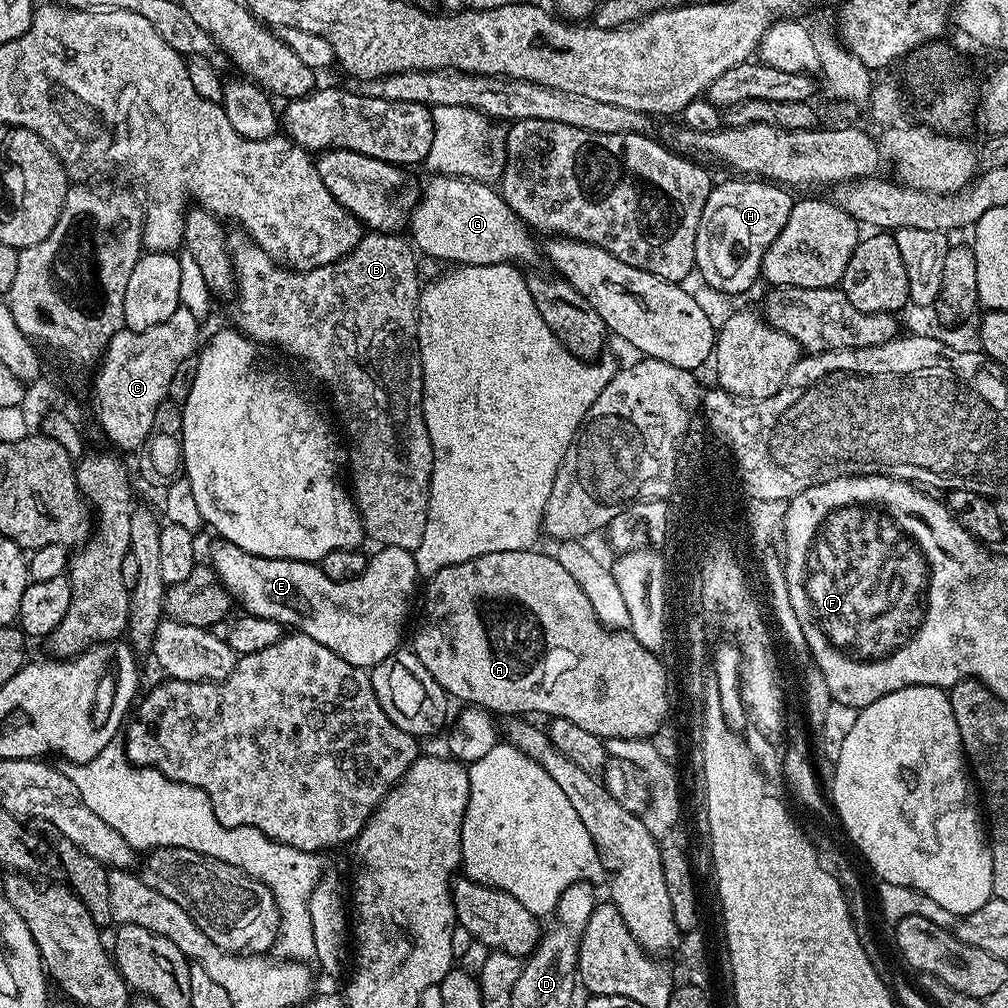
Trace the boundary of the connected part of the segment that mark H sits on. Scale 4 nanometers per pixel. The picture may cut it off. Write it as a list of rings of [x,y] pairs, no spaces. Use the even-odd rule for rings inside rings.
[[[732,178],[725,184],[717,183],[706,198],[706,206],[702,206],[702,218],[698,222],[696,235],[696,267],[695,271],[716,292],[725,292],[728,296],[736,296],[744,292],[755,280],[761,279],[760,267],[766,250],[770,250],[770,242],[782,234],[782,226],[786,226],[786,218],[790,218],[790,210],[794,196],[789,189],[759,178]]]

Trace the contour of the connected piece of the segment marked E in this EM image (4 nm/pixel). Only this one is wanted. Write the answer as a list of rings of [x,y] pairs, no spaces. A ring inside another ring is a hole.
[[[217,541],[216,546],[212,550],[212,554],[209,558],[210,566],[215,570],[219,576],[219,580],[223,583],[223,586],[229,593],[231,593],[233,599],[244,606],[243,611],[247,615],[260,618],[270,618],[271,621],[277,621],[281,624],[281,627],[298,631],[306,634],[310,638],[314,638],[316,642],[321,642],[322,645],[338,654],[344,661],[350,662],[356,668],[363,668],[365,670],[371,669],[380,661],[384,661],[390,653],[399,649],[400,638],[404,630],[404,624],[408,618],[410,612],[410,606],[414,598],[414,592],[418,582],[420,582],[420,575],[417,570],[417,562],[415,553],[403,550],[401,547],[379,547],[375,555],[372,554],[368,559],[366,570],[358,578],[348,579],[346,582],[334,582],[333,579],[327,578],[320,566],[313,561],[298,560],[298,559],[272,559],[262,558],[261,556],[250,554],[249,551],[242,550],[241,547],[234,546],[233,543],[228,541]]]

